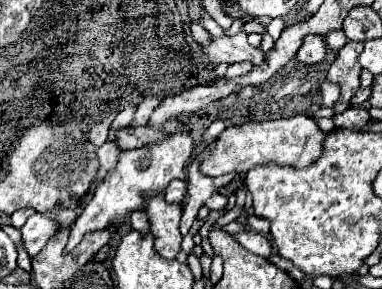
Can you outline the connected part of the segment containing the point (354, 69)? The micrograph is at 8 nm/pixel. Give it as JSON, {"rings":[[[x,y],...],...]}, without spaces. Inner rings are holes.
{"rings":[[[348,42],[332,62],[326,80],[332,84],[340,86],[340,98],[334,104],[334,112],[340,114],[350,108],[352,96],[360,88],[360,72],[362,68],[358,66],[358,54],[362,52],[362,42]]]}

